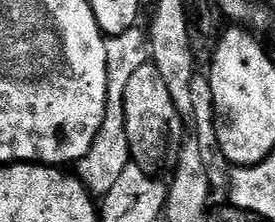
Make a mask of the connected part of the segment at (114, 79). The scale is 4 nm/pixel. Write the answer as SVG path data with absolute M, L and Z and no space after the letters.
M136 27L116 37L108 36L105 40L105 63L107 64L107 102L105 103L105 119L97 131L97 139L93 139L93 147L77 163L77 176L87 190L96 198L102 199L116 185L121 171L131 160L129 135L125 131L125 87L142 65L148 64L148 34Z

